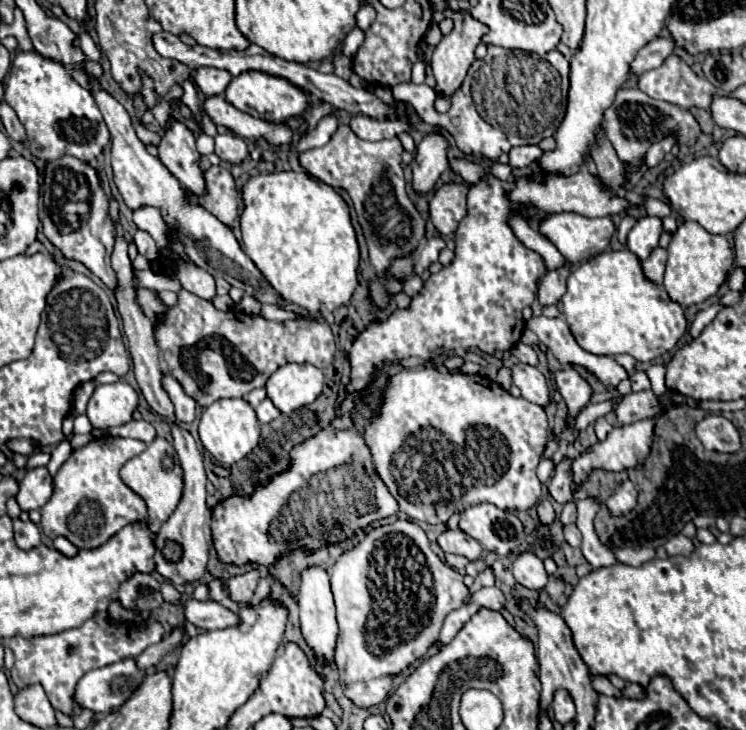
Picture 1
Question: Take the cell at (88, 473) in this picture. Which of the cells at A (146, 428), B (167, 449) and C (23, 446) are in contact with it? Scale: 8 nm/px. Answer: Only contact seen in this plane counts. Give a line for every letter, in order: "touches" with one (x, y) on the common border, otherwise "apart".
A: touches (128, 437)
B: touches (130, 487)
C: apart

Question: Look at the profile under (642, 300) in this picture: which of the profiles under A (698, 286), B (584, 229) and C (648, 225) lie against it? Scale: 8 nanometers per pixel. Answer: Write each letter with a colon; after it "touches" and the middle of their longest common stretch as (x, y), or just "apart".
A: touches (672, 299)
B: touches (592, 256)
C: touches (633, 253)

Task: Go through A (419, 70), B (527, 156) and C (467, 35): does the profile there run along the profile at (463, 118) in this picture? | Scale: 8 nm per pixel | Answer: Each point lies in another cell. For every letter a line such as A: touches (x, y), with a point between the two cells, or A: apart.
A: touches (416, 83)
B: touches (522, 144)
C: touches (452, 95)

